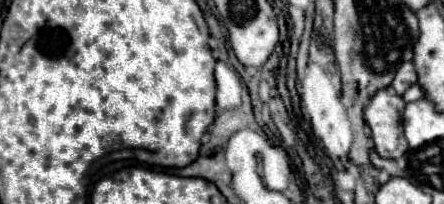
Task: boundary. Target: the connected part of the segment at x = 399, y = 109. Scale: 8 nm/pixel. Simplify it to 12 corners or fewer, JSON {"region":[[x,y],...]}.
{"region":[[378,90],[364,108],[376,152],[400,158],[404,100]]}

